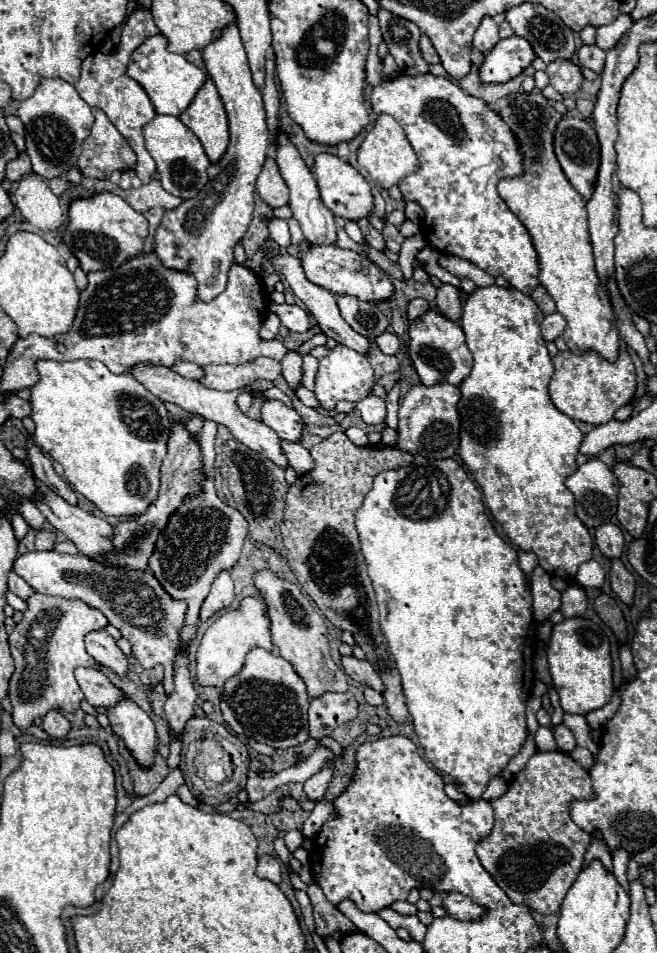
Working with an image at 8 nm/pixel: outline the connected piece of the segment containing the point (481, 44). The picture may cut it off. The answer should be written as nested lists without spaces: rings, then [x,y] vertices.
[[[486,16],[486,18],[480,22],[480,26],[478,26],[476,34],[474,34],[472,44],[474,44],[474,48],[478,48],[480,52],[488,52],[488,50],[492,50],[492,48],[496,46],[498,40],[500,40],[500,36],[498,36],[498,24],[496,24],[490,16]]]

